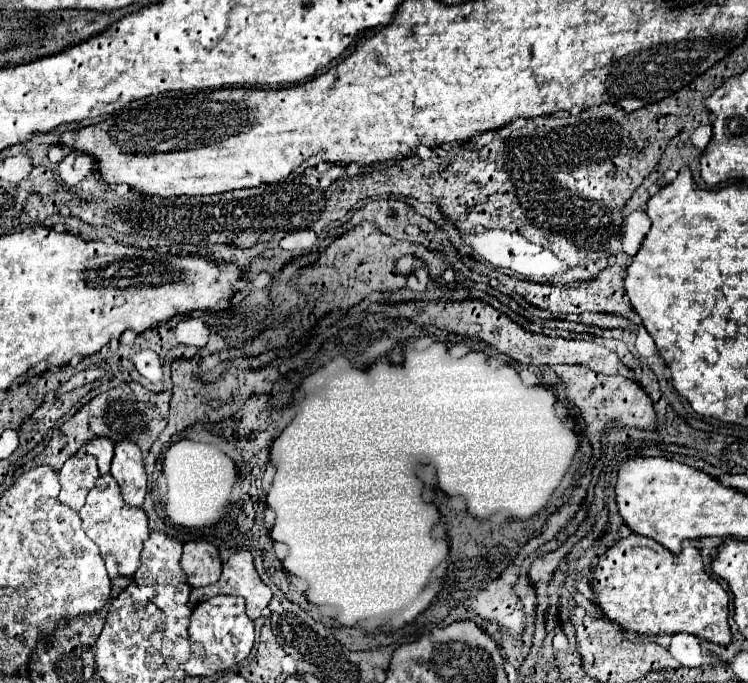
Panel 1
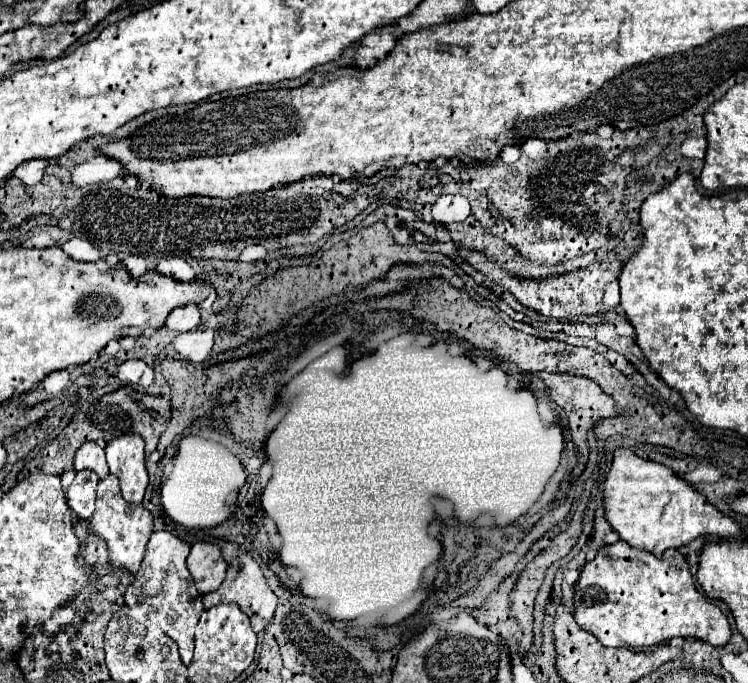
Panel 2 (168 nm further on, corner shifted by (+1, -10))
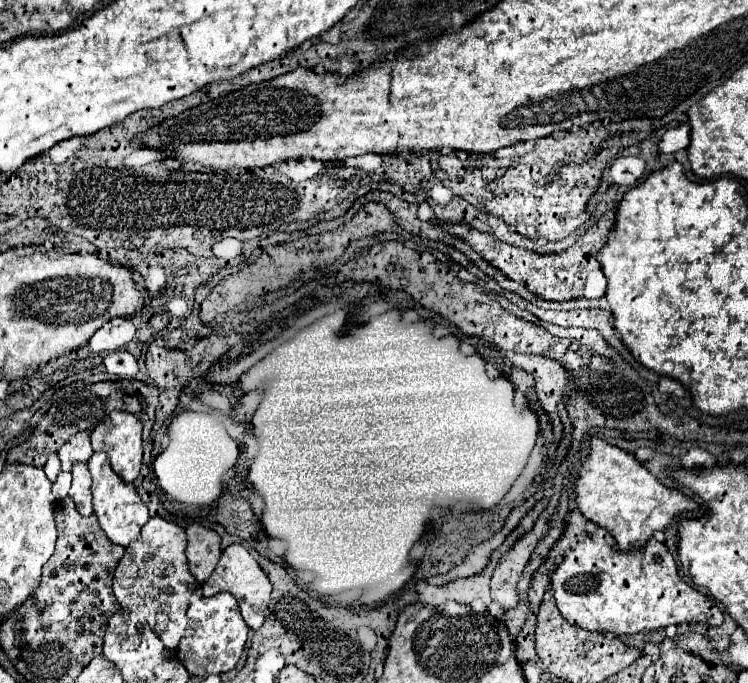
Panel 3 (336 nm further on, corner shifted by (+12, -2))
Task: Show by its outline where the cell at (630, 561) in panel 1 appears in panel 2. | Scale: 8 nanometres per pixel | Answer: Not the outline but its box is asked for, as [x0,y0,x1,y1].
[573,540,731,648]

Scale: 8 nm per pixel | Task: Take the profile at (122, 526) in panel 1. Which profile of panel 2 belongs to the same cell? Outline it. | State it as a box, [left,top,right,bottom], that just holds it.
[87,474,153,574]

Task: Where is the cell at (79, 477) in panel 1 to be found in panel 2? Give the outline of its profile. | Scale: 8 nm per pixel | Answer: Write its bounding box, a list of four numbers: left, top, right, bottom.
[67,470,99,520]

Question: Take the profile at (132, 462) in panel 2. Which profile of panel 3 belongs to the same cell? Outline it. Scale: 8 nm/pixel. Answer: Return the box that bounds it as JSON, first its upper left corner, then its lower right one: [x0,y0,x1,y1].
[92,412,142,482]

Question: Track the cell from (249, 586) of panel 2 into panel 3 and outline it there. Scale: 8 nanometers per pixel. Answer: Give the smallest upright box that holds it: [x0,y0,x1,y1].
[202,544,272,630]

